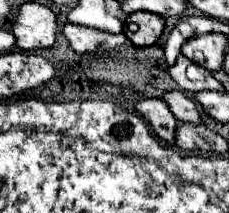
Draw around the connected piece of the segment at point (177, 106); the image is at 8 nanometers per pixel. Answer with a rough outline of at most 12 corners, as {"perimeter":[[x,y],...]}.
{"perimeter":[[167,91],[163,101],[177,121],[201,123],[197,105],[181,91]]}

